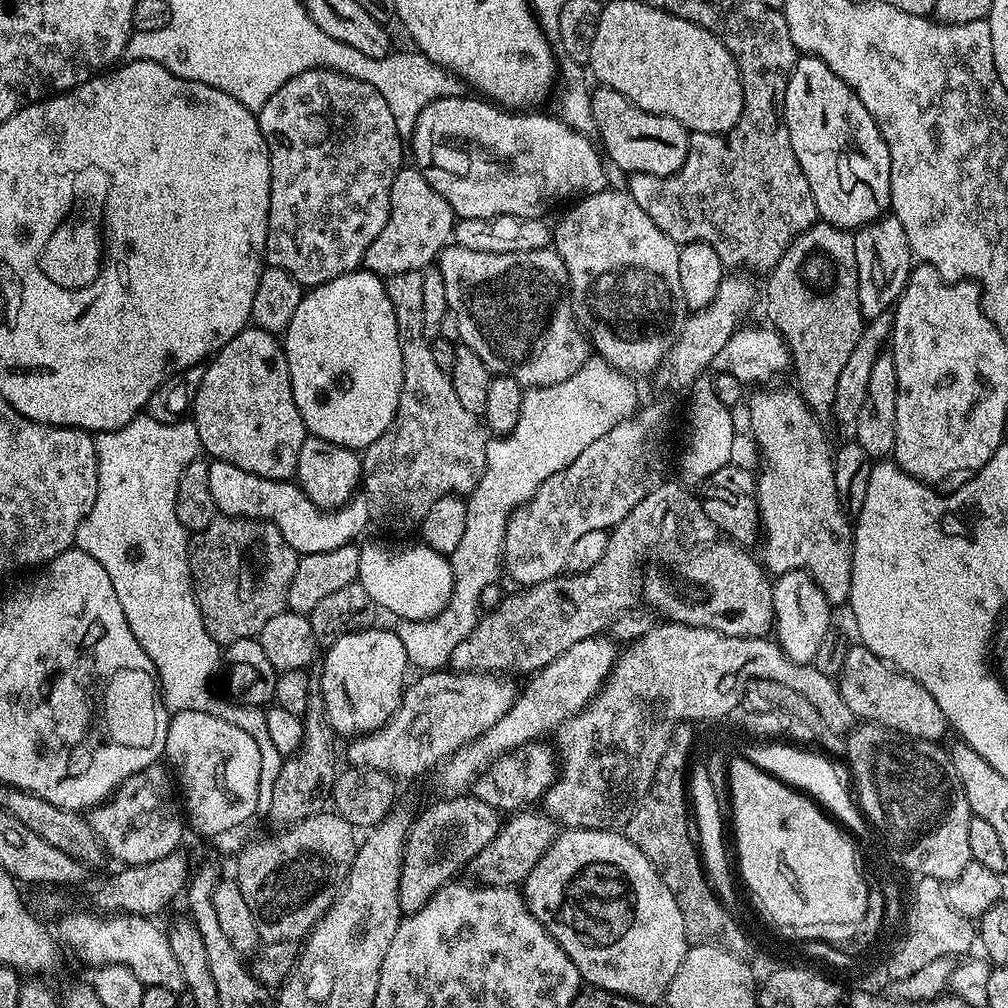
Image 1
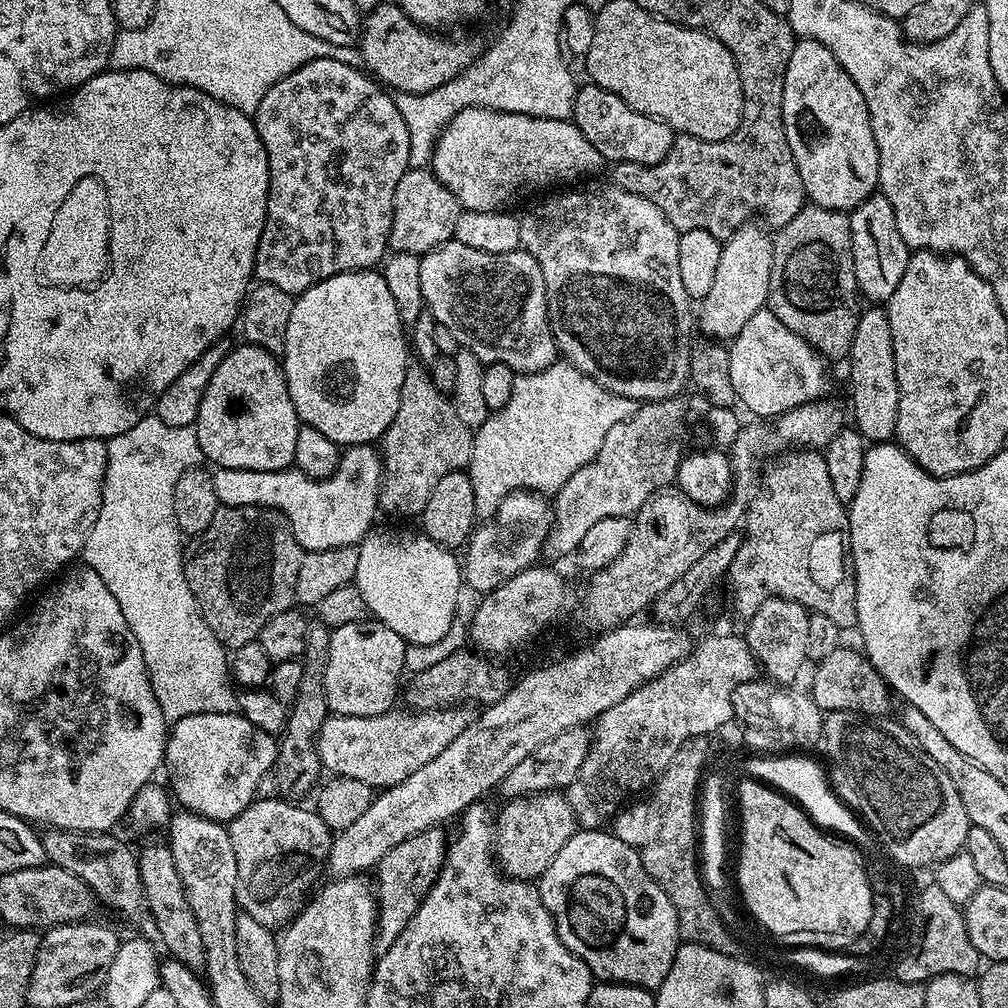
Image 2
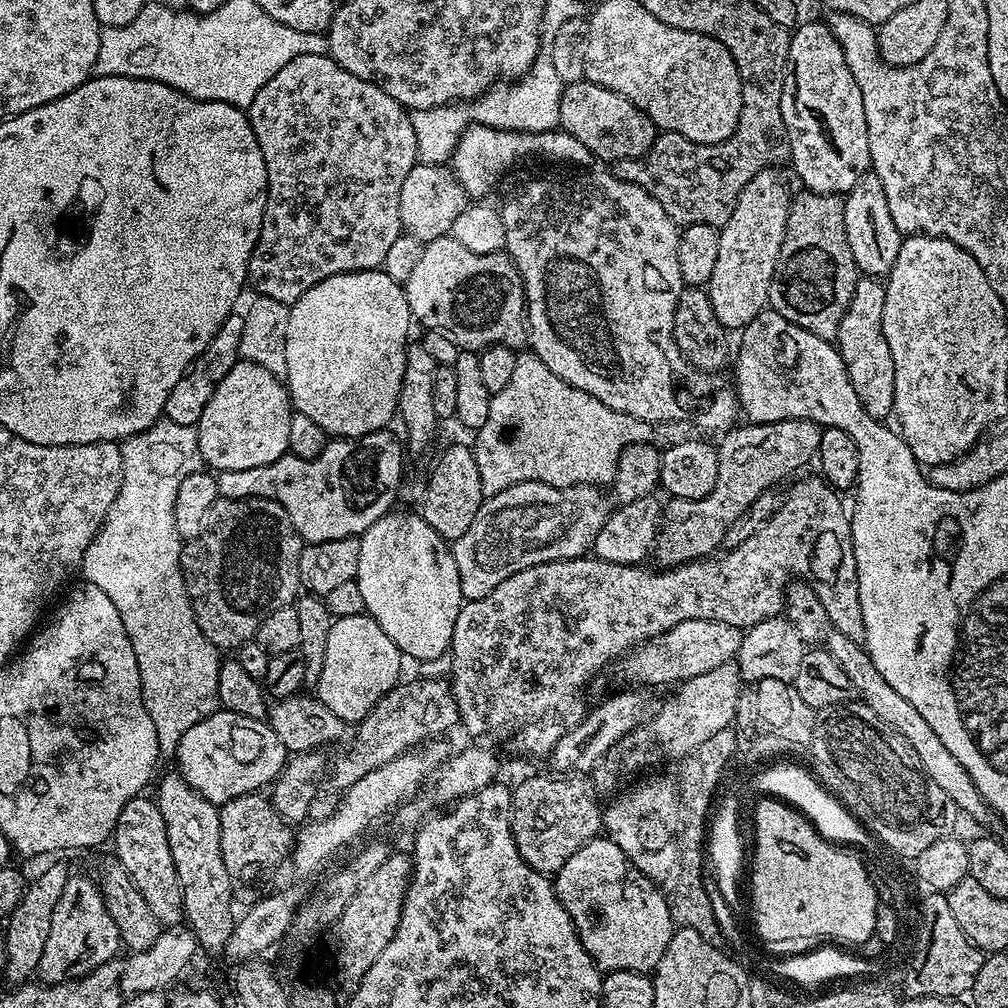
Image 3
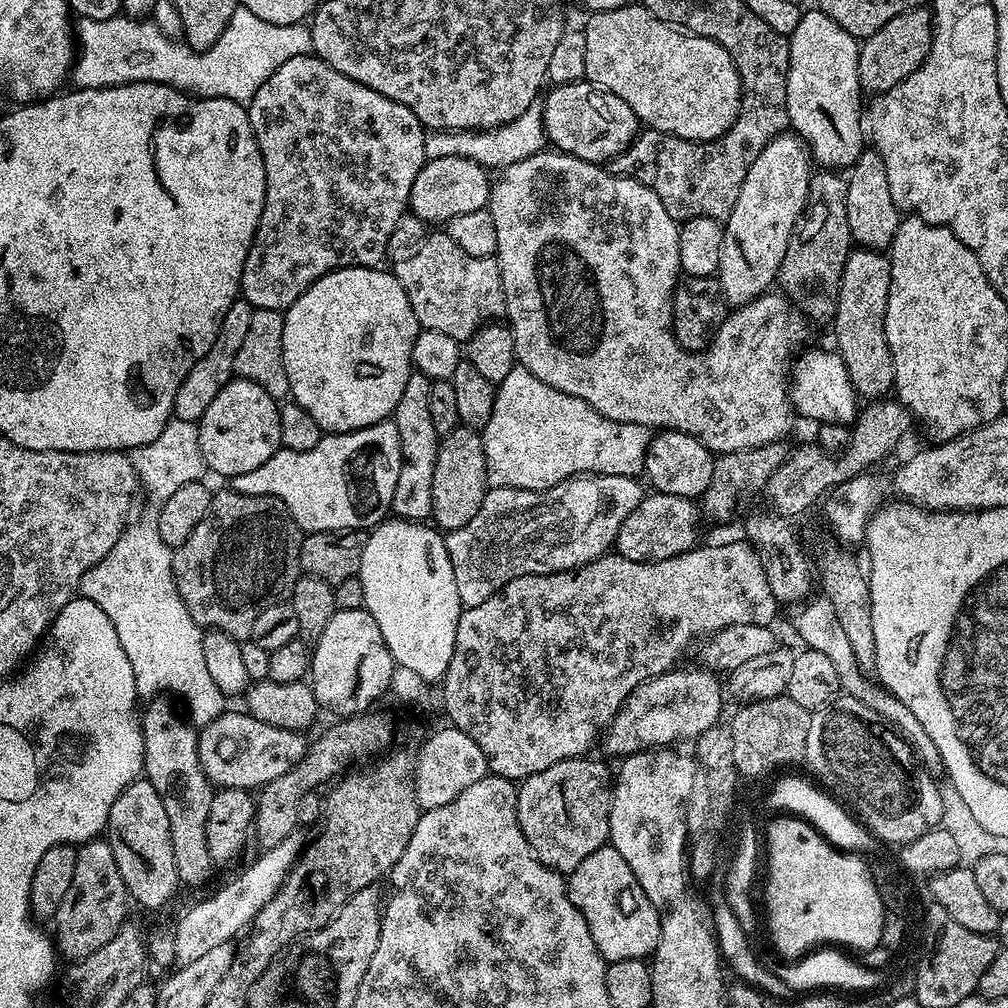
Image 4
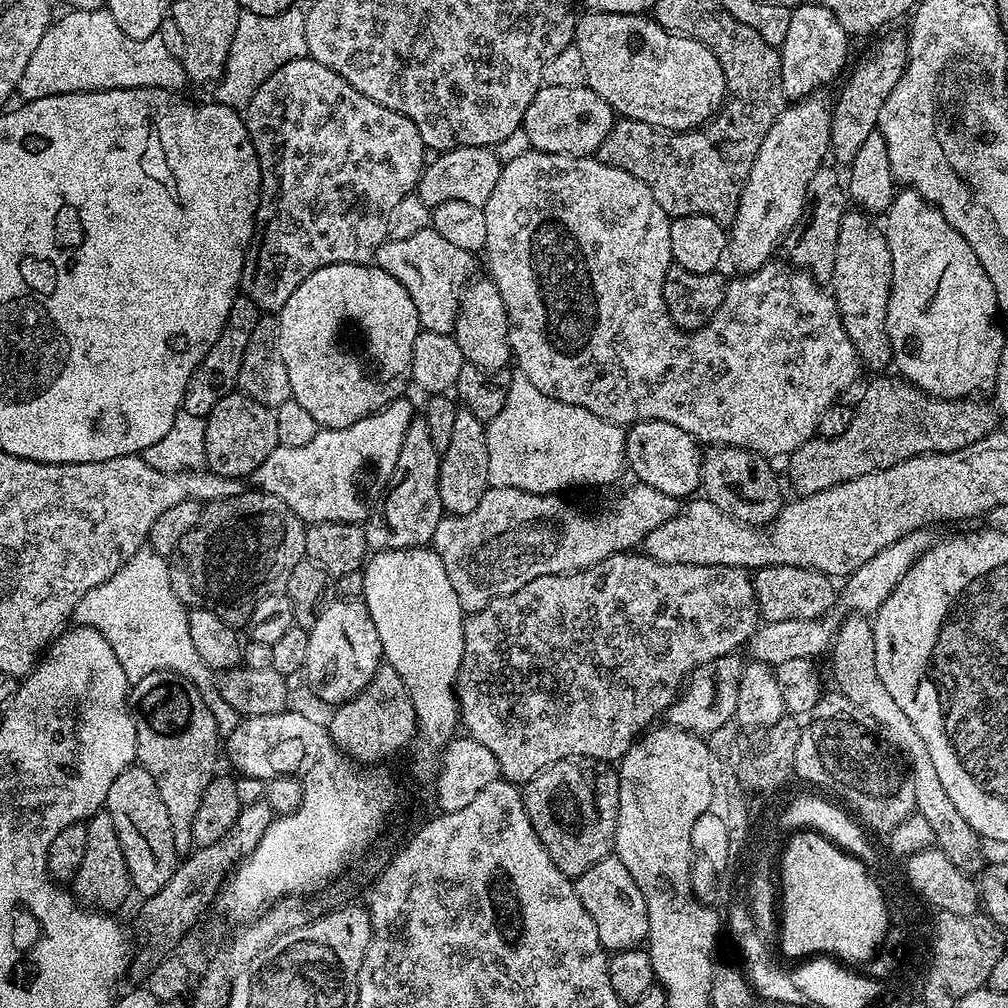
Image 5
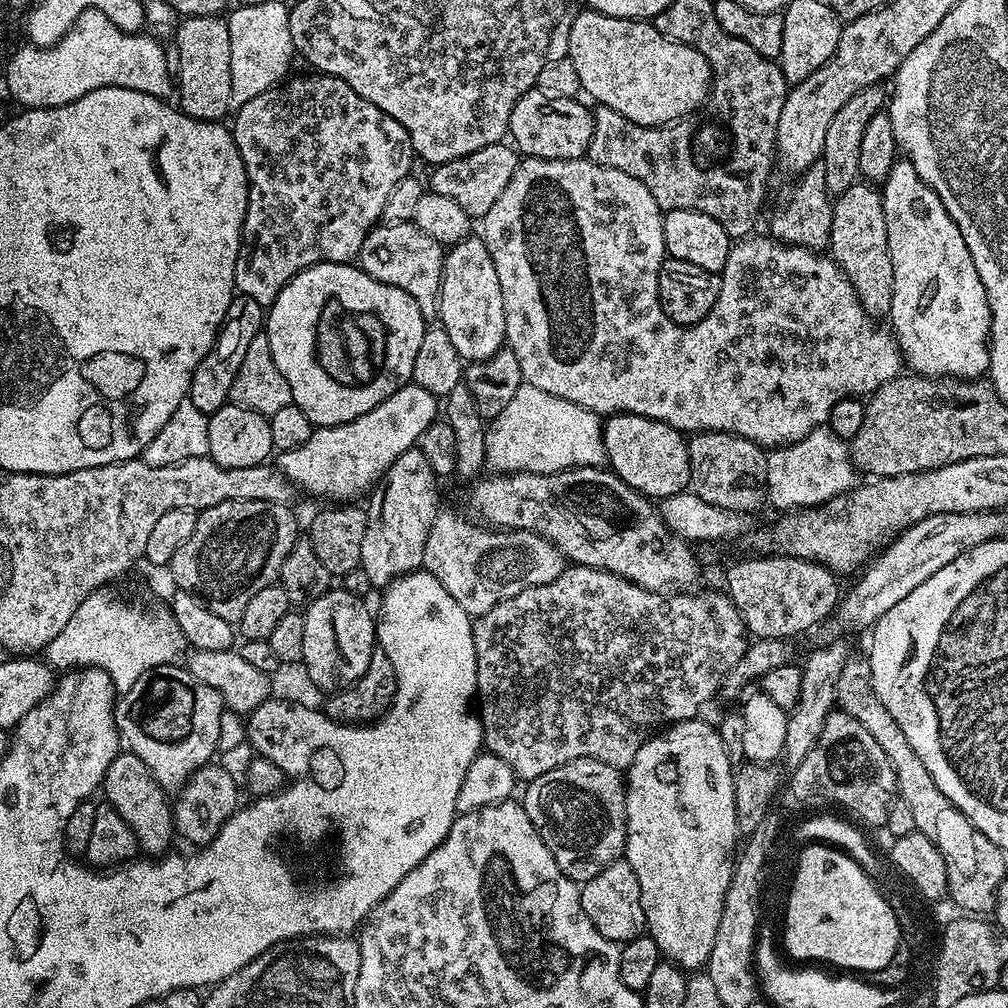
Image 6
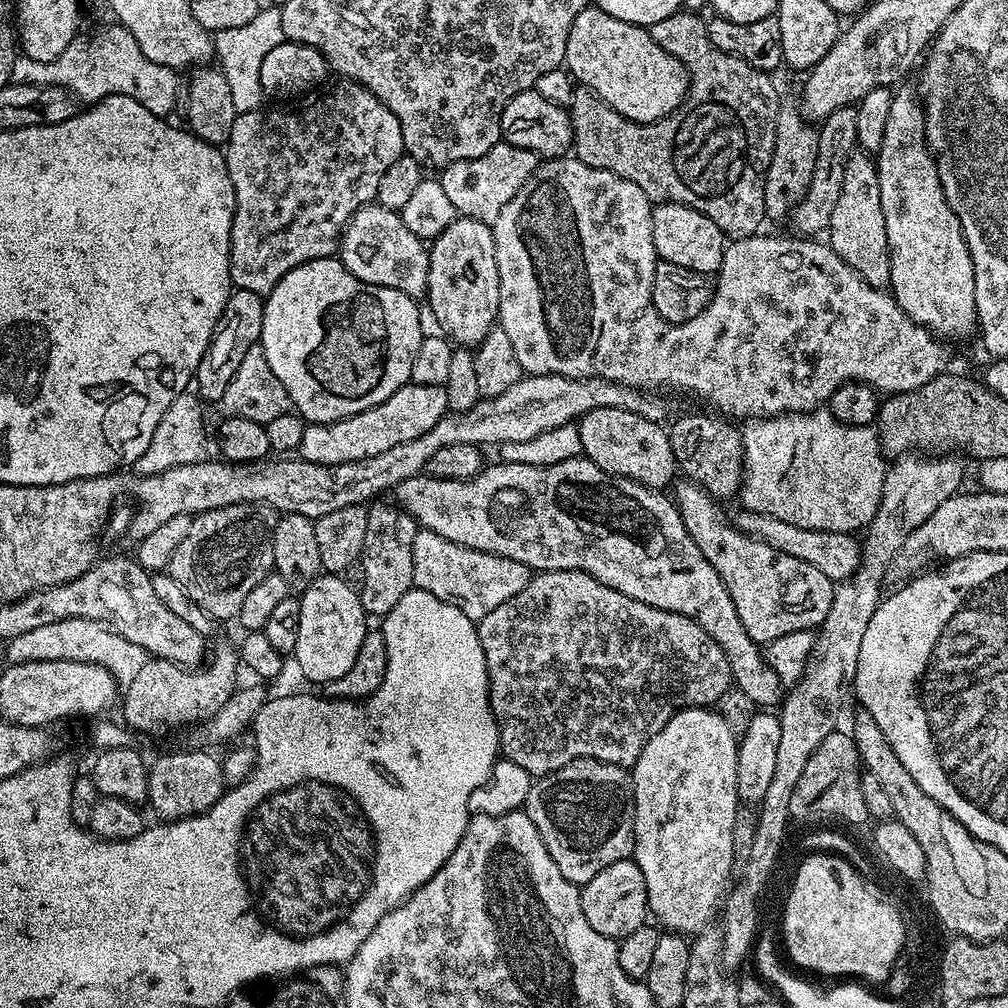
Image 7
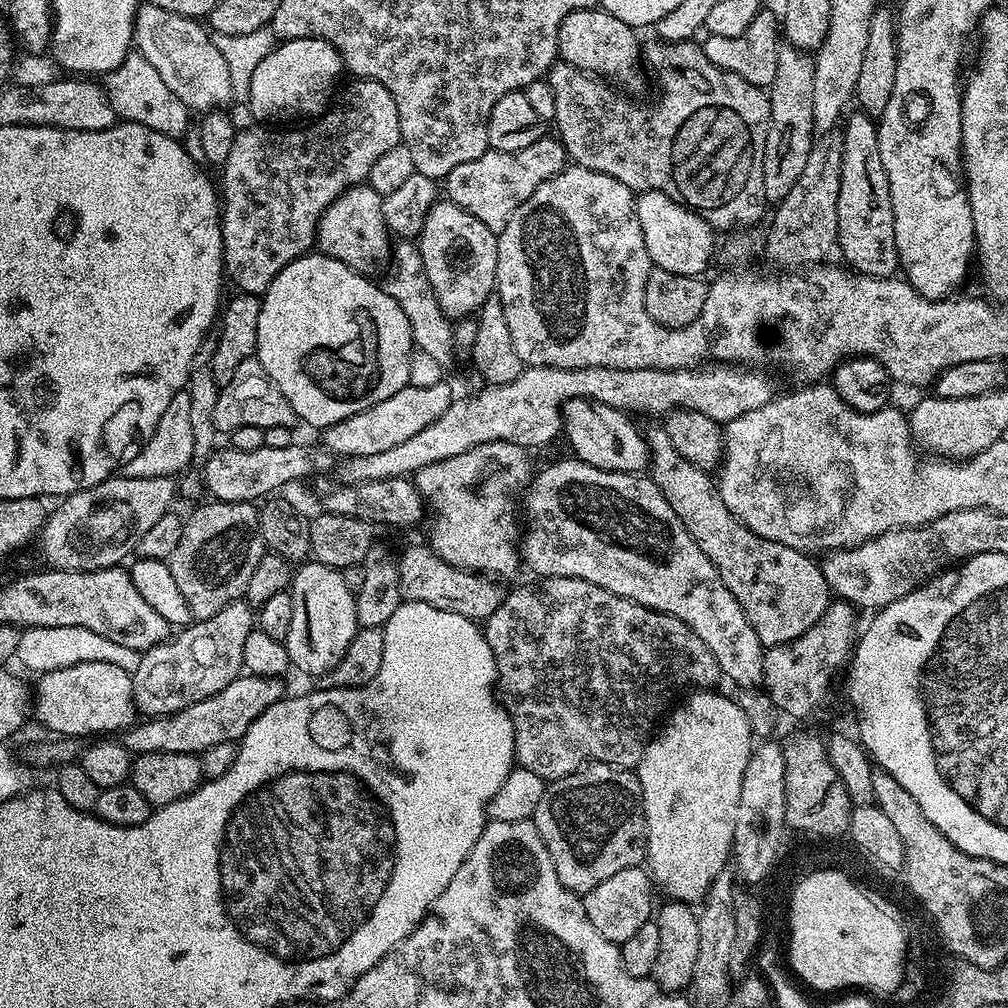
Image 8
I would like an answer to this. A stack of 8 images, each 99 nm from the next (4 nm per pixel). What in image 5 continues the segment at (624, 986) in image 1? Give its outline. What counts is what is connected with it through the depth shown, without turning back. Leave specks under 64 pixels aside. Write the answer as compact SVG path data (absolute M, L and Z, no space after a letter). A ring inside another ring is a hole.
M616 855L602 858L602 862L594 862L590 870L575 877L576 893L586 906L586 914L594 918L594 926L598 926L598 938L609 953L625 952L631 948L641 947L648 939L648 911L646 898L642 898L642 890L630 878L630 870L622 866Z

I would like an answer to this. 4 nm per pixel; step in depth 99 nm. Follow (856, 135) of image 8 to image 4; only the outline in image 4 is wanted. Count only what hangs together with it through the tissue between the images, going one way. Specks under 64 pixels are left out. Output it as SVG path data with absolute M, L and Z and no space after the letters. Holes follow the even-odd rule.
M853 247L846 258L846 266L842 270L842 282L838 290L834 317L834 325L836 324L834 348L840 353L842 362L846 366L846 374L857 397L868 402L887 397L893 391L896 382L894 362L884 333L891 269L891 259L883 251Z

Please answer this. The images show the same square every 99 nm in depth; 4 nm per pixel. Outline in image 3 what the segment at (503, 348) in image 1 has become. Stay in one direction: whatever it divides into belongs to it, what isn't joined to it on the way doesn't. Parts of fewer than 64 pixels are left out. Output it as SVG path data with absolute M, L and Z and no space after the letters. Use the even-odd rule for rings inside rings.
M451 234L439 236L425 243L421 260L415 264L410 278L403 281L402 287L413 321L417 325L424 324L425 329L448 333L460 350L483 350L494 344L504 344L516 350L521 347L520 343L525 343L524 284L507 251L474 254L474 250L466 250L466 246L462 246L462 242L458 242Z

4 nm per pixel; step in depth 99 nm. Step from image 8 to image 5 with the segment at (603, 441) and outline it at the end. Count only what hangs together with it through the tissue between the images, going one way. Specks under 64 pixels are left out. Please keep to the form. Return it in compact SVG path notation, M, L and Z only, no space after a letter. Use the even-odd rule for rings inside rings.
M639 420L627 429L626 468L633 472L635 479L646 486L654 486L654 490L662 490L662 494L670 494L677 498L688 498L692 491L700 488L700 466L702 448L697 440L686 430L678 430L678 426L670 426L670 422L657 420Z

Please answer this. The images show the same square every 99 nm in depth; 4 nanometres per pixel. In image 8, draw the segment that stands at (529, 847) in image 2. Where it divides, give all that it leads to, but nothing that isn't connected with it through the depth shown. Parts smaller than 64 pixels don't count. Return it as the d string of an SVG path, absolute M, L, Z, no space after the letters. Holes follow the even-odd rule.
M588 762L577 767L569 776L551 781L539 799L531 821L536 825L554 862L554 870L558 870L558 882L577 894L594 890L598 882L619 874L621 870L641 867L648 854L639 775L635 771L617 768L611 764Z

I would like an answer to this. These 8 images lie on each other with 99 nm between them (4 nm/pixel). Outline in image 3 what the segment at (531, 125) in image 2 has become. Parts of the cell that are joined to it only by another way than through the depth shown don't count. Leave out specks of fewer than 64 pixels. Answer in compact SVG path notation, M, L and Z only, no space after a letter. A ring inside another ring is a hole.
M474 124L467 128L452 151L450 167L466 194L476 202L483 201L496 188L496 183L527 156L541 156L544 160L565 160L568 164L584 164L590 160L590 153L578 138L568 132L511 132L501 128L491 128L485 124Z

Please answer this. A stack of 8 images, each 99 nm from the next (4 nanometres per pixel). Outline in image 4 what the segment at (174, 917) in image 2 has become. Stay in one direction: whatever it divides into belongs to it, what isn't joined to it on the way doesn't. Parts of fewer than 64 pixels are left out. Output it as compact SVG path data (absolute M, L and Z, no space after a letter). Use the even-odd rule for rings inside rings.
M141 778L128 784L122 794L110 808L110 818L106 829L106 839L114 850L114 862L118 862L118 874L122 874L122 882L128 888L128 895L144 908L164 908L172 900L176 888L181 887L178 866L174 862L174 842L170 838L170 818L166 818L166 806L162 806L162 798L154 786L150 786L147 778Z

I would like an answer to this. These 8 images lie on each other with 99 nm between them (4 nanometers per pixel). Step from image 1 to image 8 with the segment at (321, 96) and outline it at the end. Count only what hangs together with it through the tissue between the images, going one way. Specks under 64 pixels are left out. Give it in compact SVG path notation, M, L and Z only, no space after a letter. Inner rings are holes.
M373 80L351 81L339 93L338 99L321 115L313 119L309 128L297 132L280 132L272 140L271 127L252 126L237 131L230 158L222 166L222 215L220 229L224 239L224 270L229 281L237 284L240 292L260 296L300 256L313 251L316 227L322 214L347 188L367 181L370 170L386 150L401 143L398 106L382 82Z

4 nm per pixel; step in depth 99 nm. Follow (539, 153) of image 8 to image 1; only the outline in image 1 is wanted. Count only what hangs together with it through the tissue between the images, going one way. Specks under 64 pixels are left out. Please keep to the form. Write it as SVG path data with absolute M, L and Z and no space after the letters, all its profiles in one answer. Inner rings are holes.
M401 167L390 190L388 221L386 226L382 226L382 234L370 242L363 267L381 278L407 272L424 272L449 247L453 227L454 213L446 198L442 198L442 194L438 194L438 190L426 182L419 168Z

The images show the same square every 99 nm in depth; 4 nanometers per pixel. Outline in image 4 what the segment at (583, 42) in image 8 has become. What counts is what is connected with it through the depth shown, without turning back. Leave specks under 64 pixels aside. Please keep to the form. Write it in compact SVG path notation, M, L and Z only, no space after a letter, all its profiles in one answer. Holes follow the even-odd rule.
M629 2L618 10L606 10L605 12L594 12L587 17L588 25L582 28L586 38L586 80L587 83L595 84L598 88L605 88L610 94L622 98L630 110L639 118L641 125L653 128L659 132L668 132L672 136L677 136L683 140L694 140L703 142L705 140L716 140L736 121L736 116L740 113L740 75L726 50L716 41L705 36L694 36L690 32L685 32L679 27L662 22L646 10L643 3Z

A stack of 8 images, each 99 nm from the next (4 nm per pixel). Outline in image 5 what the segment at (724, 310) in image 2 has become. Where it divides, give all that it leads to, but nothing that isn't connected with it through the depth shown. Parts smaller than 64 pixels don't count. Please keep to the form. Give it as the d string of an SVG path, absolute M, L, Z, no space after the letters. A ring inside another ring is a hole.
M813 94L806 96L802 100L789 103L780 112L780 117L774 122L774 126L770 126L770 134L766 134L766 138L762 138L762 150L758 150L758 158L754 158L754 166L750 166L750 174L746 178L746 186L742 190L742 198L740 199L740 205L736 211L736 217L734 222L730 226L730 235L728 237L728 250L727 255L730 257L730 264L737 269L735 270L740 274L747 274L749 272L758 271L763 264L769 263L773 259L772 256L776 252L776 247L781 247L782 241L787 237L788 233L792 231L800 222L801 216L804 214L805 207L809 201L808 199L808 187L810 186L810 178L814 178L814 174L825 163L826 157L830 152L830 126L832 125L832 109L829 101L823 100L823 95Z

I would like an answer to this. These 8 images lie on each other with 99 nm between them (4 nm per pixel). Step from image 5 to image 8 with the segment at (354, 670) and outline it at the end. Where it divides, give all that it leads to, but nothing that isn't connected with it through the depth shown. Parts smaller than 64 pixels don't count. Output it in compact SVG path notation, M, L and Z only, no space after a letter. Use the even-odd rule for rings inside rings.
M315 562L301 563L293 571L290 591L294 598L294 618L286 643L292 667L315 678L338 666L342 654L346 654L346 646L350 646L358 630L356 598L346 586L343 571Z

